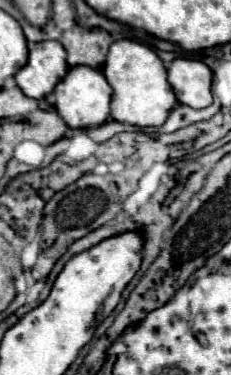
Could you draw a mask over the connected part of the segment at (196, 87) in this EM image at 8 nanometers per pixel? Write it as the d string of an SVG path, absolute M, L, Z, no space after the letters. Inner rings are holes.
M176 58L168 68L168 82L180 104L190 108L206 108L212 104L212 70L204 62Z

